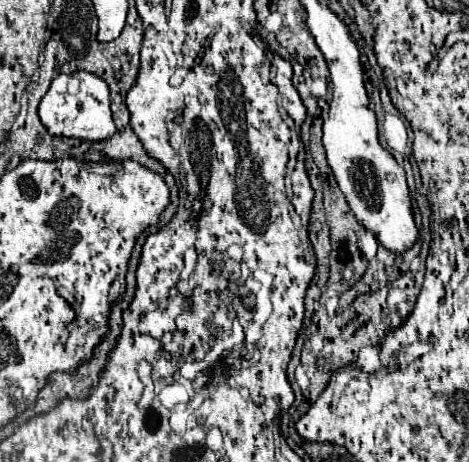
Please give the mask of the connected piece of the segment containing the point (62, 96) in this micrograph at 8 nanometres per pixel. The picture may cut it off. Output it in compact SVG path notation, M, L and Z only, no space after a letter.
M87 71L57 75L41 99L39 117L51 135L75 137L83 141L103 141L115 133L115 123L109 109L109 87L103 79Z

